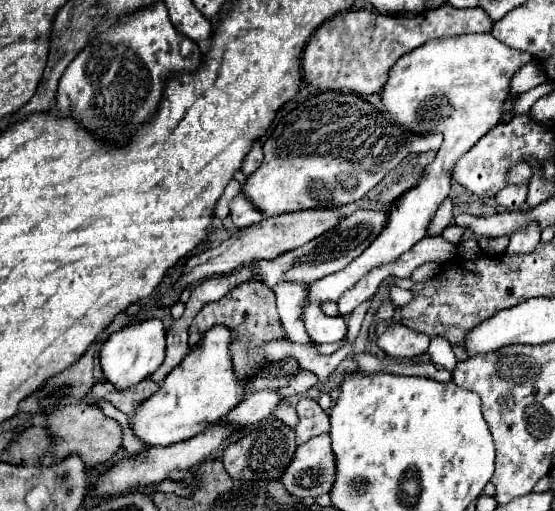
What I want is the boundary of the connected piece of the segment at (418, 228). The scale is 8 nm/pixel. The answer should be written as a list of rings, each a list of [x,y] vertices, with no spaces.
[[[466,34],[460,38],[430,40],[424,46],[398,58],[398,62],[388,70],[388,80],[380,92],[380,100],[392,114],[396,124],[420,136],[436,134],[432,126],[440,126],[444,142],[432,166],[424,168],[420,184],[410,188],[390,206],[386,226],[376,236],[376,240],[344,270],[308,286],[308,298],[302,308],[302,322],[314,342],[338,342],[346,336],[344,320],[326,316],[322,310],[324,302],[336,302],[346,290],[354,288],[372,268],[396,262],[404,252],[408,252],[418,240],[426,236],[426,230],[438,206],[450,194],[450,172],[454,164],[492,126],[500,122],[500,106],[510,96],[508,82],[512,74],[530,60],[532,56],[528,52],[508,48],[492,34]]]

